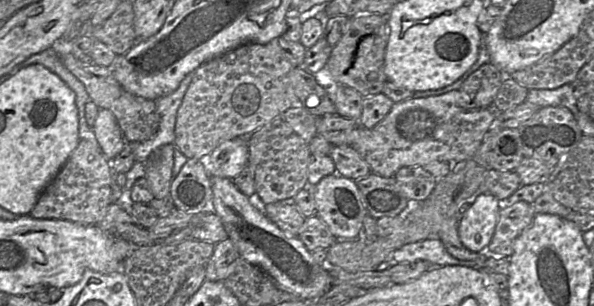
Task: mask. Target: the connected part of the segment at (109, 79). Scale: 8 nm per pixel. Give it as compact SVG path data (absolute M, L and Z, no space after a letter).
M71 53L59 55L65 67L83 83L93 103L99 109L107 109L114 114L126 142L144 142L156 135L161 118L155 100L145 99L125 91L108 67L84 64Z

